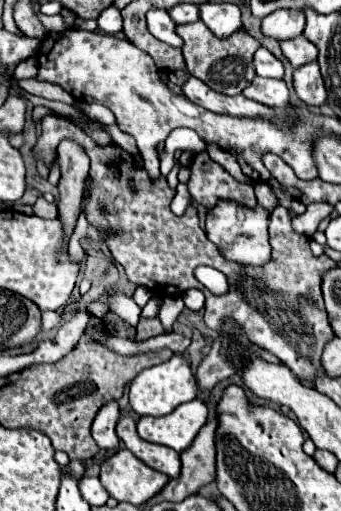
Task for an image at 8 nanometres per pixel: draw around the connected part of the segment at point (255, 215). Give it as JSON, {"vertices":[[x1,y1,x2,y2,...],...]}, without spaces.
{"vertices":[[219,200,215,208,209,210,207,214,207,236,213,244,217,244,217,248,229,258,229,260,237,260,241,264,265,264,271,256,271,246,269,246,269,234,267,234,267,226,269,226,269,210,265,210,261,204,257,204,255,208,249,206,241,206,233,200]]}

